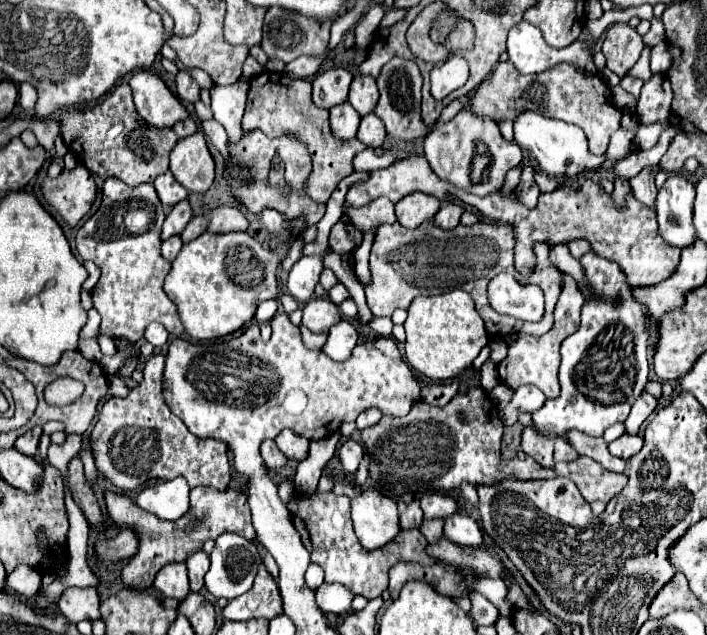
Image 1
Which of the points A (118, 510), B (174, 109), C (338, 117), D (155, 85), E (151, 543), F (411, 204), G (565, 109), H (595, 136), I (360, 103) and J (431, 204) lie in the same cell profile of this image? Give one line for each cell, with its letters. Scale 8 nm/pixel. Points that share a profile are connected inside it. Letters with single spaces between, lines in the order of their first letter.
A E
B D
C
F J
G H
I

